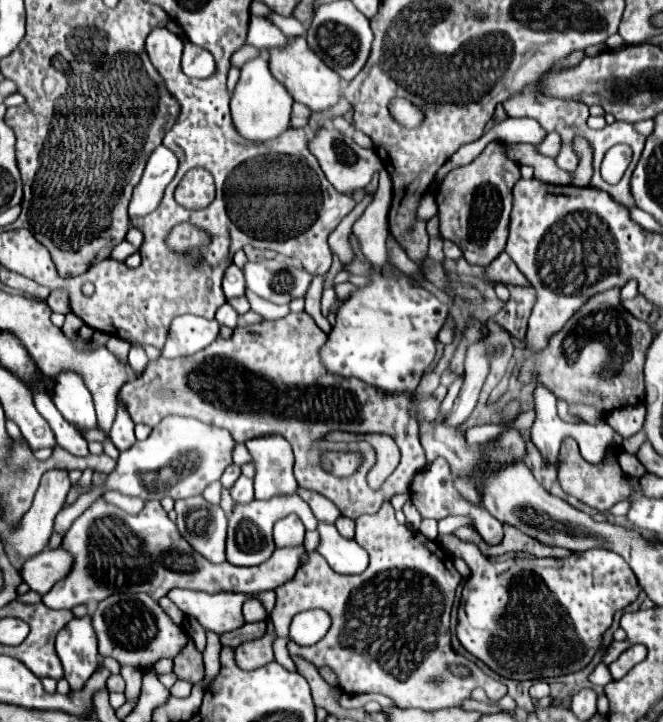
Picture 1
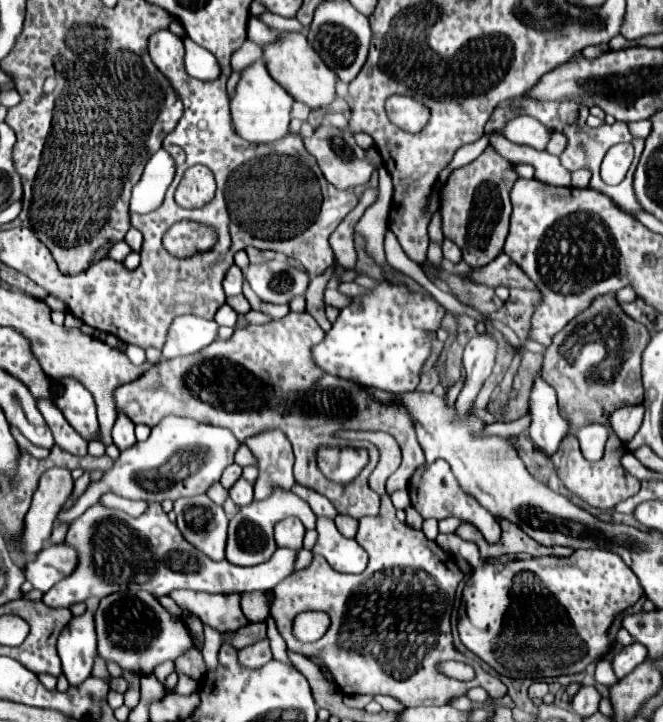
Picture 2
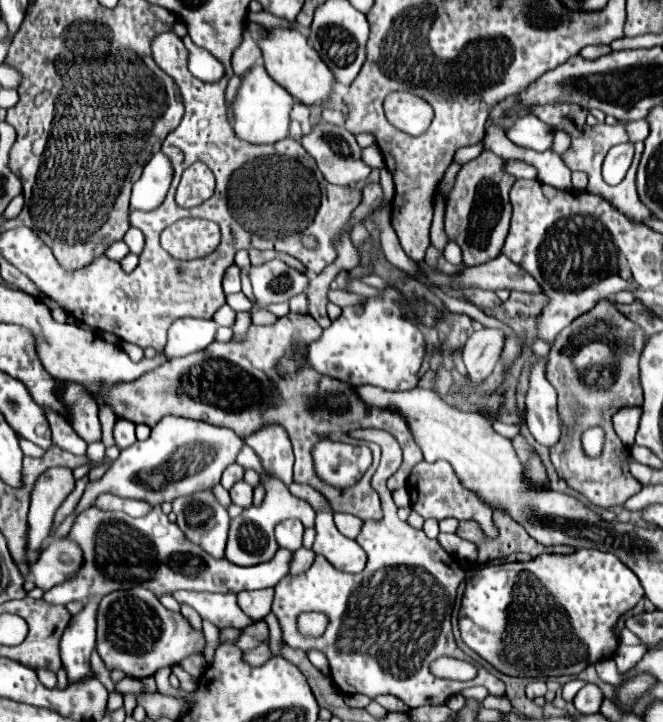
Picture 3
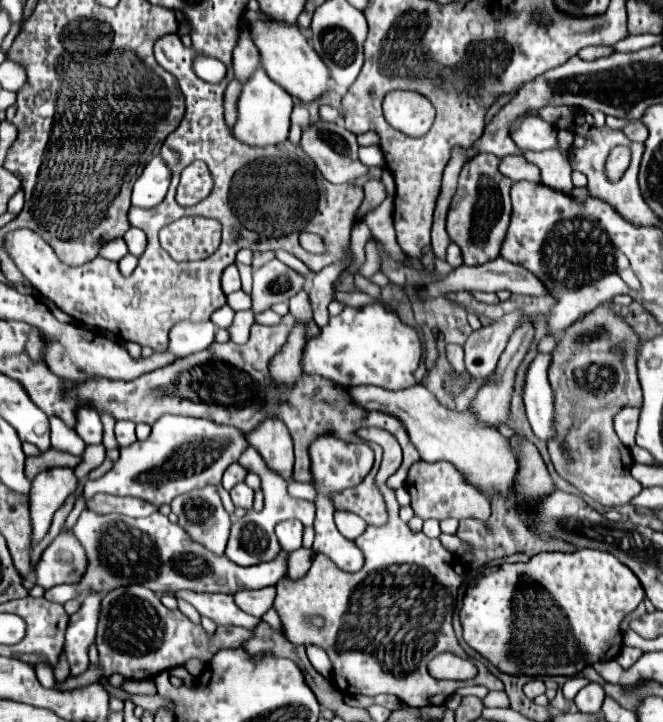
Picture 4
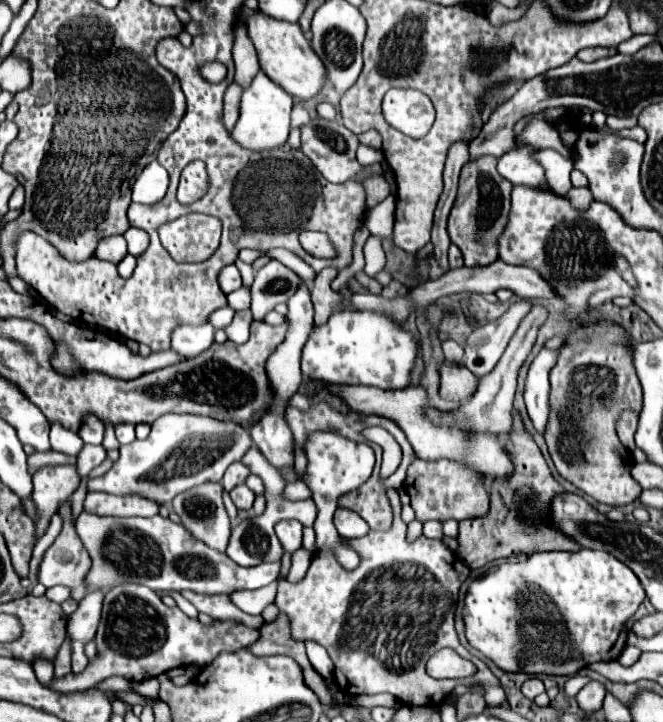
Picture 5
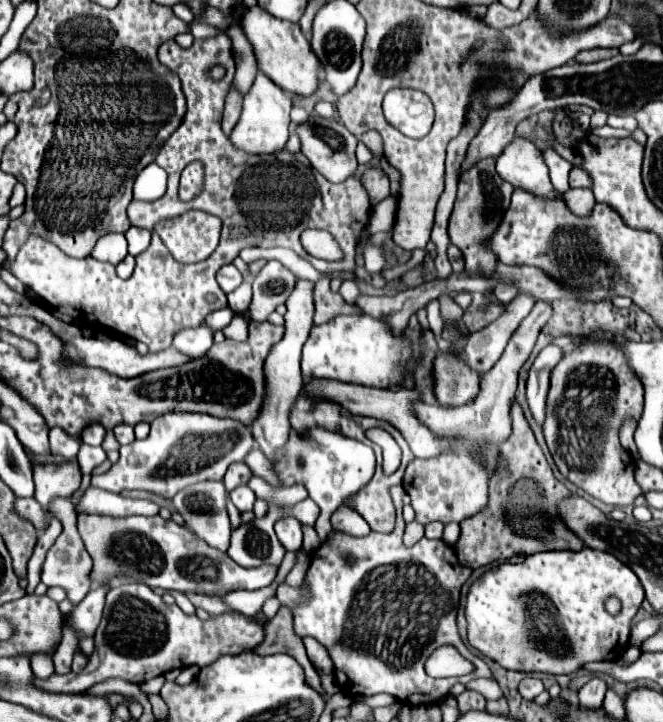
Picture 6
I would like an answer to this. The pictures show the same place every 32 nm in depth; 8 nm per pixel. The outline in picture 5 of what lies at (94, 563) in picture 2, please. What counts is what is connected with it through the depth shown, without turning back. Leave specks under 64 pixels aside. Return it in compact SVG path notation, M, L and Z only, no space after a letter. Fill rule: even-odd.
M82 512L76 520L76 532L92 558L92 568L86 576L88 588L104 588L104 592L108 592L118 582L132 580L136 584L144 584L152 590L164 590L164 592L192 590L200 594L232 594L236 590L256 590L268 586L280 574L280 562L242 568L236 562L232 562L226 554L220 554L202 544L200 540L196 540L184 526L172 522L170 518L162 518L160 514L150 518L118 518L118 516L98 516ZM54 586L46 590L46 596L48 596L50 600L54 600L54 602L62 604L64 600L68 600L68 598L70 598L70 592L68 592L68 588L64 588L64 586Z

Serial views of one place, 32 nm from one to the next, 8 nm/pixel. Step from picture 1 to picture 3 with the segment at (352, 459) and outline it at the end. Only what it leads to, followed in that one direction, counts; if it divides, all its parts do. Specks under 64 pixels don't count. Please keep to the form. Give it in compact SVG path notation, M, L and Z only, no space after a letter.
M320 440L312 448L312 458L318 478L332 488L354 486L372 464L366 444L352 446L334 440Z

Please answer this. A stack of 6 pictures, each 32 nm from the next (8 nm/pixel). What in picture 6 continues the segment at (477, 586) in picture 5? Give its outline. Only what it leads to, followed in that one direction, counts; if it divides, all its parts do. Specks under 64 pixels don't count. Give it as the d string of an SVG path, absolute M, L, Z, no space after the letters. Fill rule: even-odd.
M582 548L578 552L572 550L554 550L554 552L540 552L540 554L532 554L526 556L524 562L520 564L510 564L504 562L502 566L494 566L490 568L484 576L480 576L468 594L468 604L466 604L466 620L468 620L468 640L470 644L480 650L486 658L498 662L502 668L506 670L520 670L520 672L546 672L546 674L574 674L582 664L586 662L604 662L604 660L618 660L624 650L628 648L628 638L630 638L630 622L634 618L634 614L638 612L640 604L644 600L644 588L638 580L638 576L626 566L620 564L620 560L616 560L616 556L608 554L608 552L600 552L600 550L592 550L592 548ZM616 594L622 600L622 612L618 616L610 616L604 610L604 600L608 596Z

